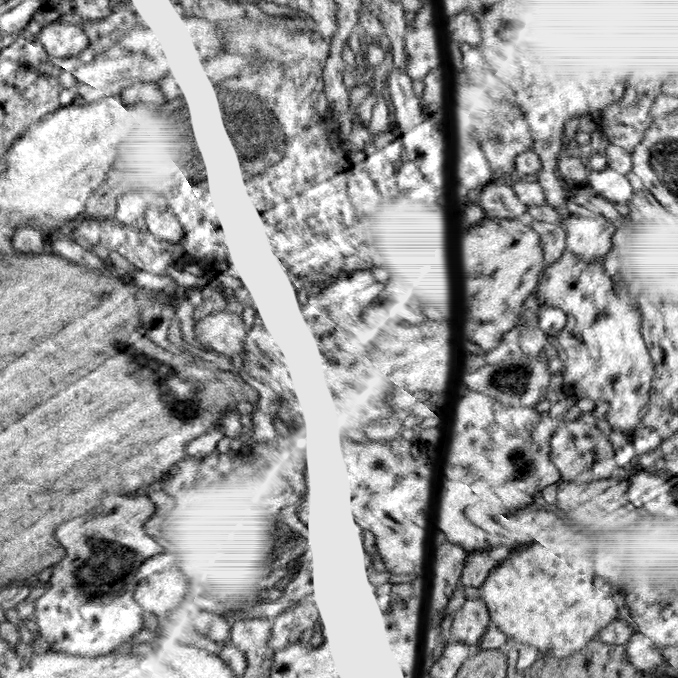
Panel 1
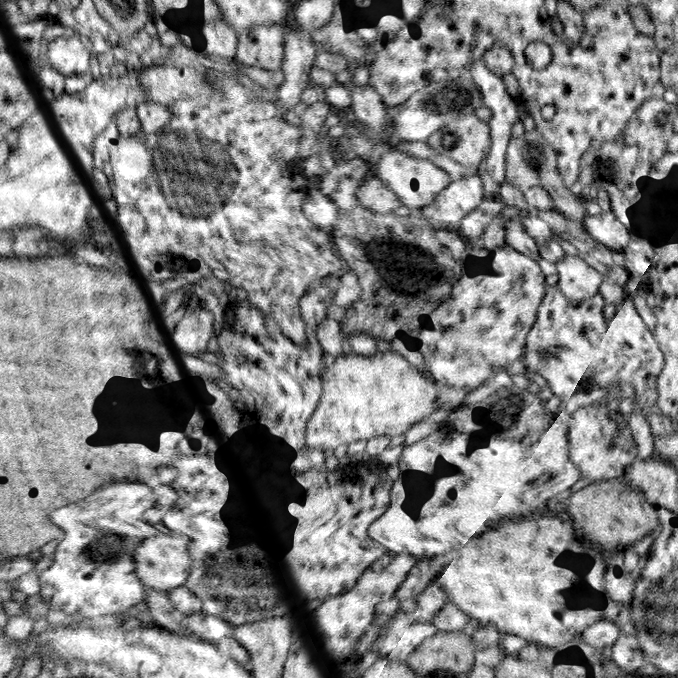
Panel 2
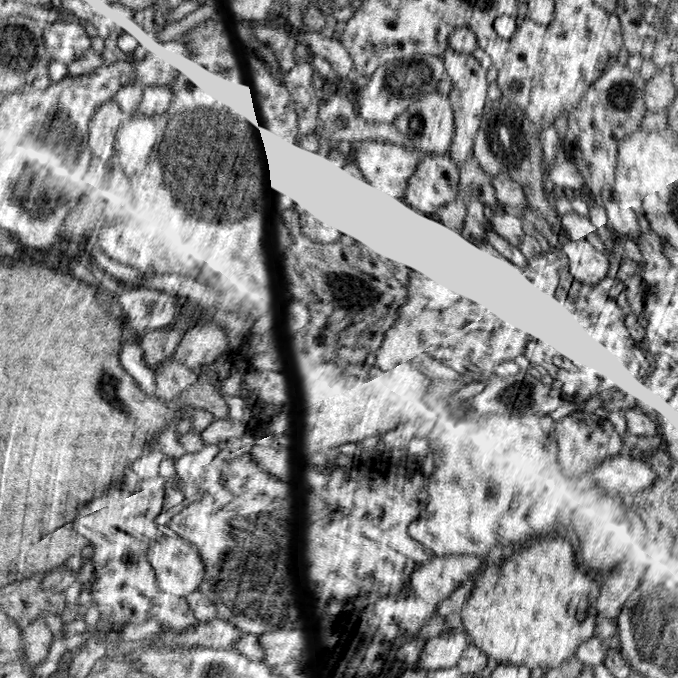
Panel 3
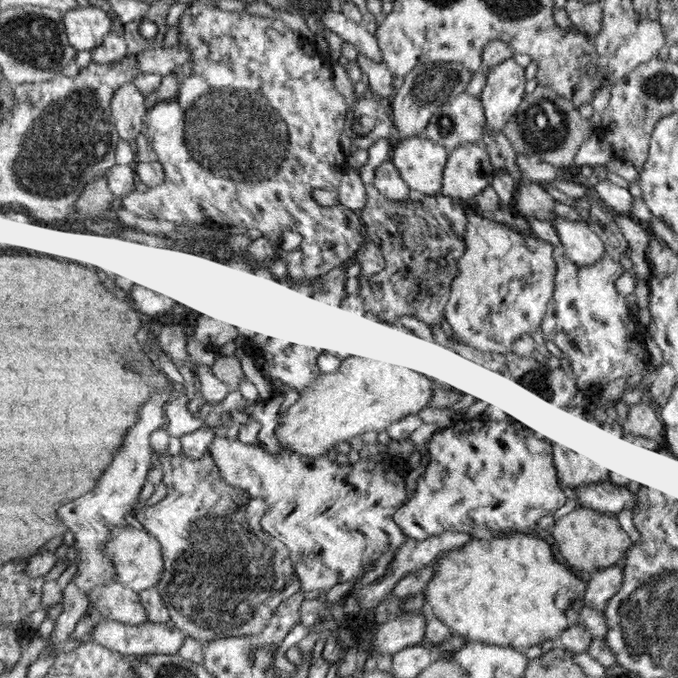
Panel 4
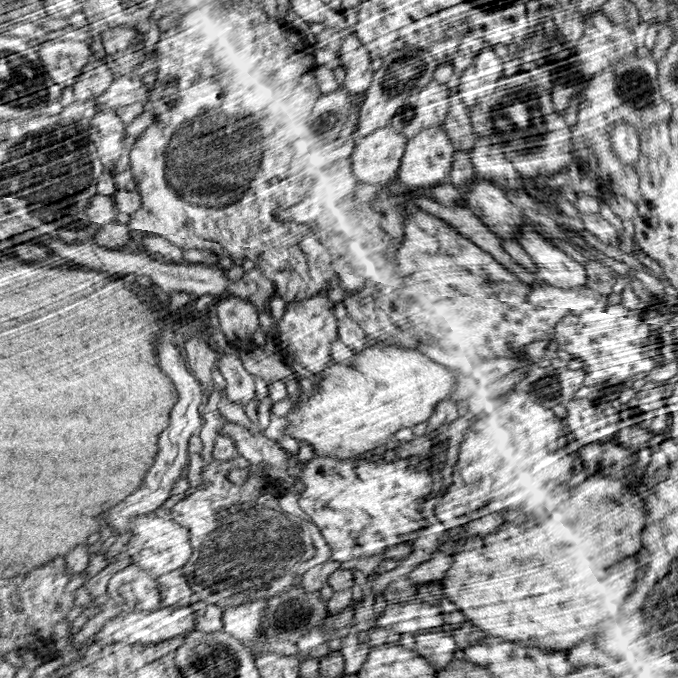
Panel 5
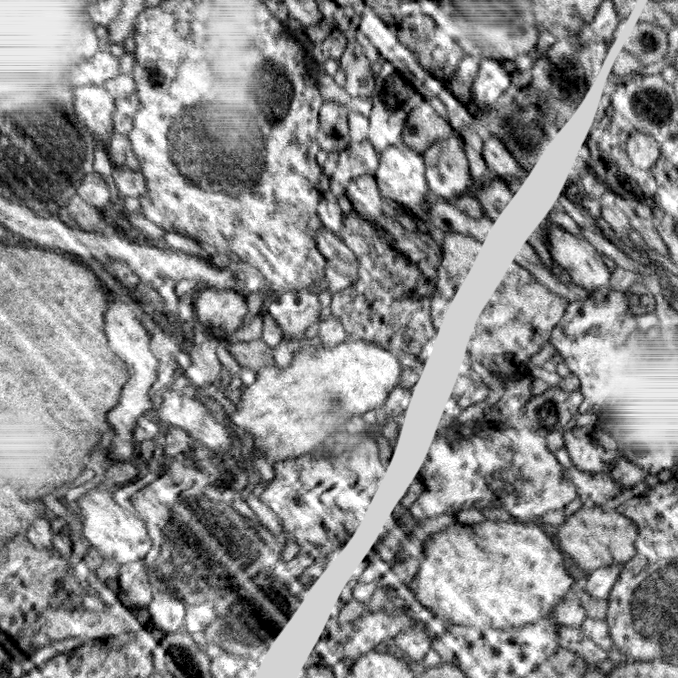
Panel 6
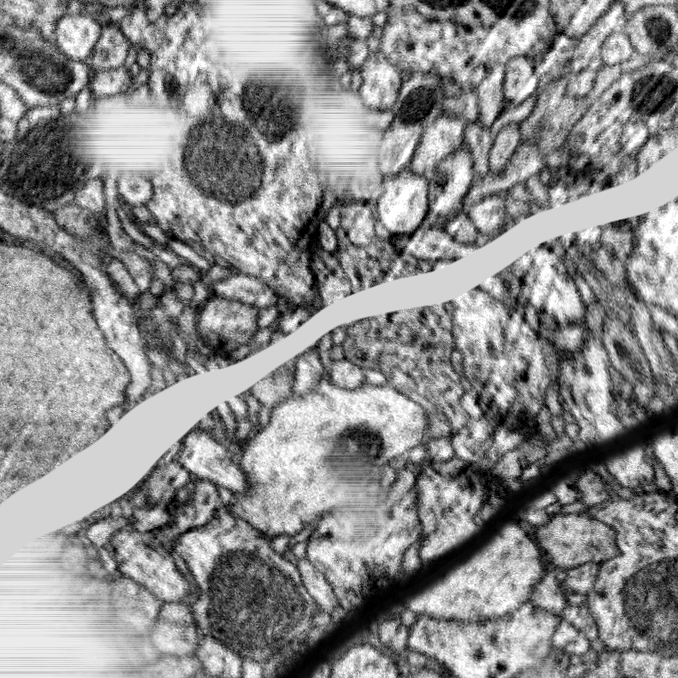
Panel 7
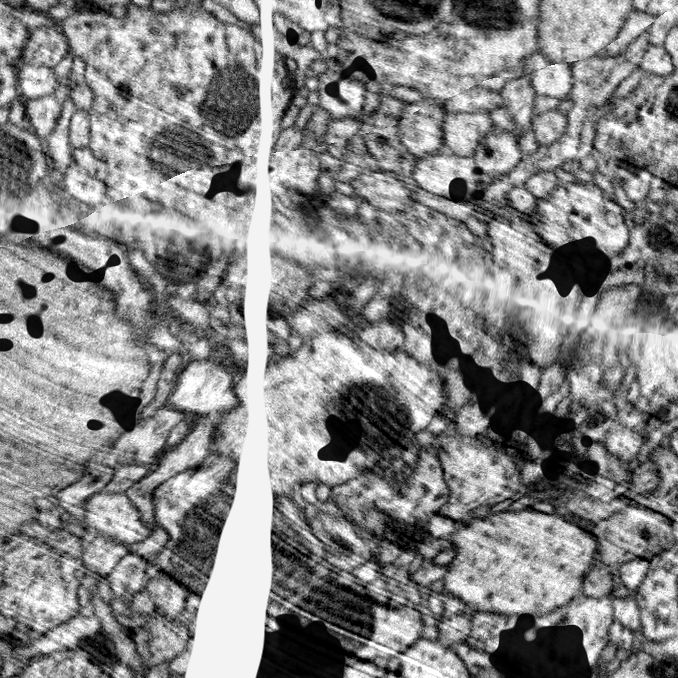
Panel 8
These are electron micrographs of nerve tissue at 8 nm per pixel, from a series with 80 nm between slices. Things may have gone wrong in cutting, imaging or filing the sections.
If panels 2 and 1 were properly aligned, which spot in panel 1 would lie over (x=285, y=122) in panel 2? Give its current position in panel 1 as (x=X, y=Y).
(x=334, y=80)

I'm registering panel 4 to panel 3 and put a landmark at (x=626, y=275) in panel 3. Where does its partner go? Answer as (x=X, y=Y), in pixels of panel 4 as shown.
(x=625, y=256)

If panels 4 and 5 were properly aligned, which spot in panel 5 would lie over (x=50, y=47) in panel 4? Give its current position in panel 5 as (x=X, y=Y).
(x=32, y=81)

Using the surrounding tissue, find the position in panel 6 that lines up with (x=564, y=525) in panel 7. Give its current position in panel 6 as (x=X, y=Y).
(x=580, y=524)

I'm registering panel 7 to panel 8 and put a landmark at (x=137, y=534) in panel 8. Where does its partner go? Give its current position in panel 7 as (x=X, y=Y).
(x=166, y=582)

